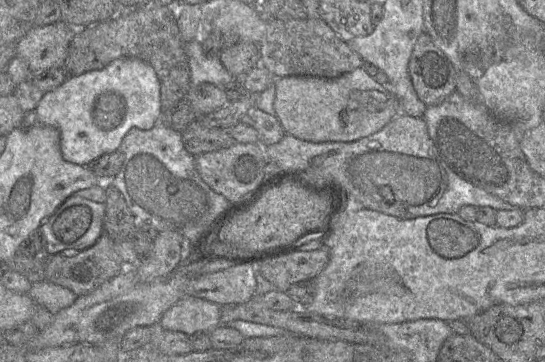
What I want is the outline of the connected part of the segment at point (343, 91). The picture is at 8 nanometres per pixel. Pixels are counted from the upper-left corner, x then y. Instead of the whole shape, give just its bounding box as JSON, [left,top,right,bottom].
[274,68,400,142]

